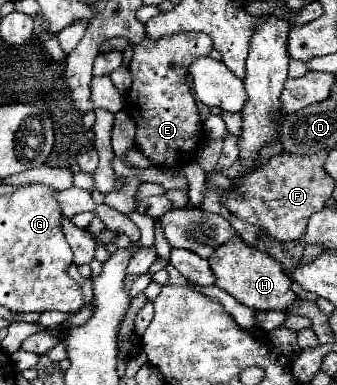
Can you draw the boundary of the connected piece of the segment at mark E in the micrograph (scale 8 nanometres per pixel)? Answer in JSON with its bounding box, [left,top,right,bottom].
[126,32,212,166]

